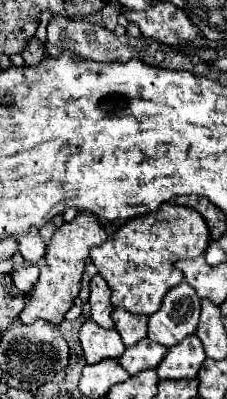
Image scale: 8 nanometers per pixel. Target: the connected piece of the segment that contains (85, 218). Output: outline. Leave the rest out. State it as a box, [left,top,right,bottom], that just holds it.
[19,212,107,326]

